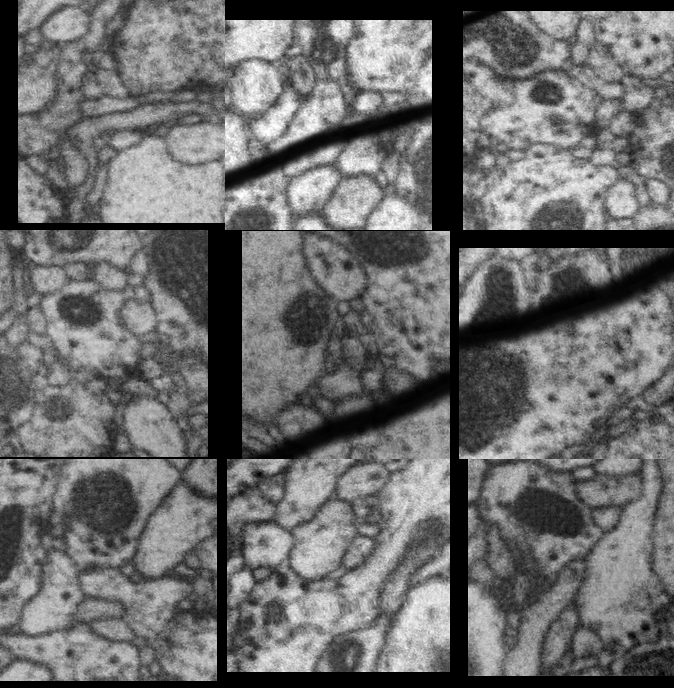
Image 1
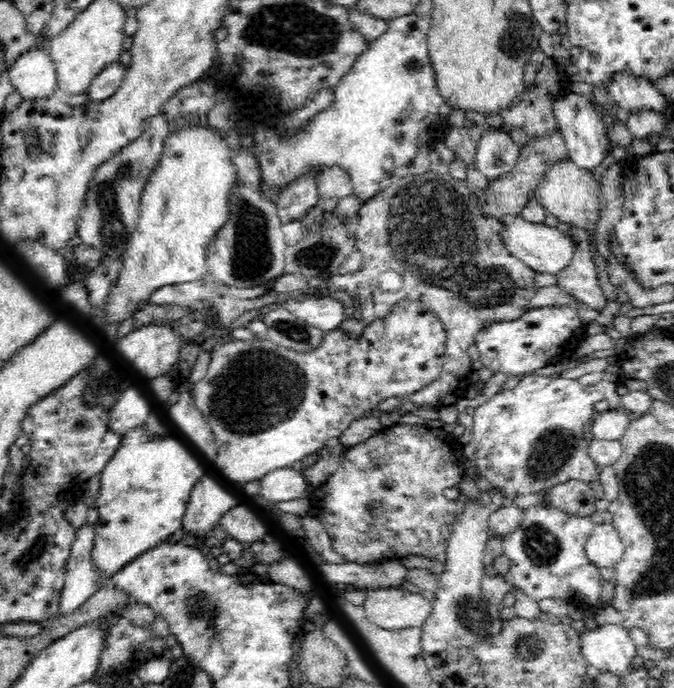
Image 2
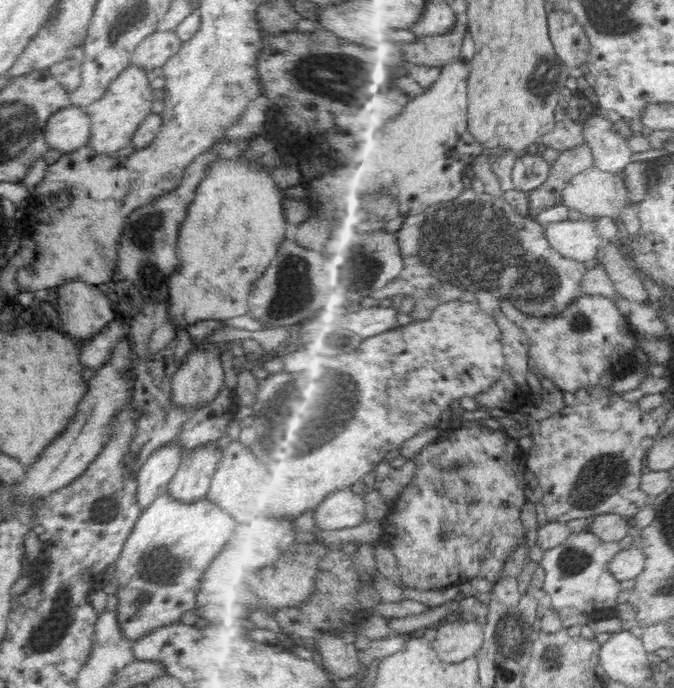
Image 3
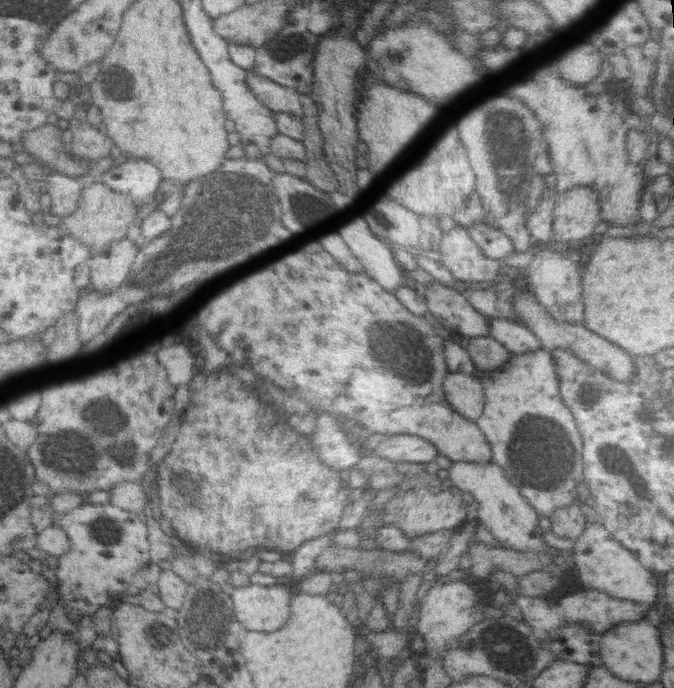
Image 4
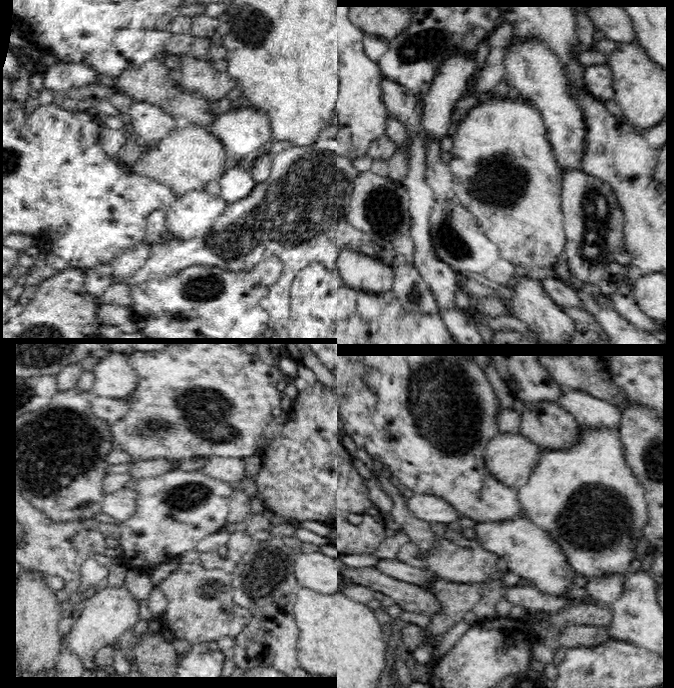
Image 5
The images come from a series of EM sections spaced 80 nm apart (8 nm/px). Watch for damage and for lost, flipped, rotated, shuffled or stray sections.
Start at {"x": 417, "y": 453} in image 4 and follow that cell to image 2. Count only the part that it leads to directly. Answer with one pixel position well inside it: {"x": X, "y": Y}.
{"x": 286, "y": 484}

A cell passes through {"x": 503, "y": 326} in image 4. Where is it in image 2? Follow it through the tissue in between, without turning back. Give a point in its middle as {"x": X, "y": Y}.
{"x": 132, "y": 409}

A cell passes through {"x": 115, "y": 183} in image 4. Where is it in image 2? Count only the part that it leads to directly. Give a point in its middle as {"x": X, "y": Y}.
{"x": 495, "y": 153}

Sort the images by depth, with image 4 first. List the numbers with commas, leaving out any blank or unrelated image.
4, 5, 1, 3, 2

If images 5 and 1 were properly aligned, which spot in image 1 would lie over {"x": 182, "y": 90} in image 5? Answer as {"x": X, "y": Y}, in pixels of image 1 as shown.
{"x": 368, "y": 395}

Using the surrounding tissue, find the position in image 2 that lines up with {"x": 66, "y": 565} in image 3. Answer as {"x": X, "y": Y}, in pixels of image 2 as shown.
{"x": 47, "y": 480}

